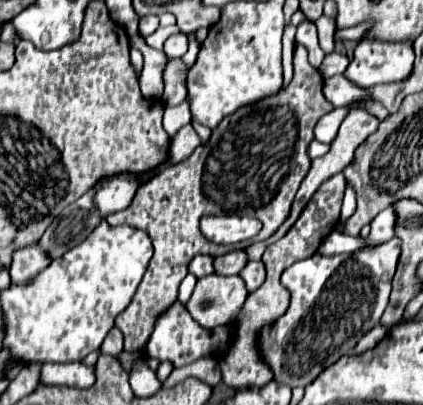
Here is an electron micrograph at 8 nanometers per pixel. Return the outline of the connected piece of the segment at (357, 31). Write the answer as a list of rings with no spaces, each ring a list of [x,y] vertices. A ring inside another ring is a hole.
[[[362,23],[362,25],[356,25],[356,27],[350,27],[350,29],[338,29],[336,31],[336,37],[340,37],[340,39],[360,39],[364,33],[366,33],[366,29],[370,27],[372,23]]]

